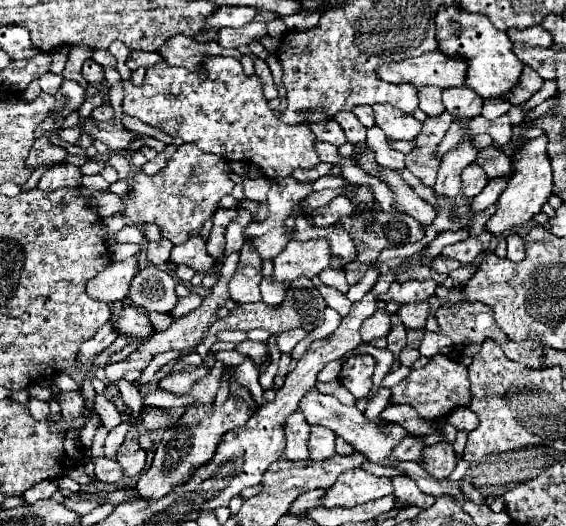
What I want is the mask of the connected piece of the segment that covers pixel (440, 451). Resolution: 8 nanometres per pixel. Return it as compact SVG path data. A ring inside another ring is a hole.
M436 443L430 447L424 447L422 451L422 467L434 477L434 479L446 479L458 463L456 451L450 443Z

